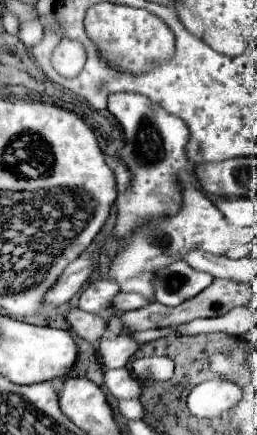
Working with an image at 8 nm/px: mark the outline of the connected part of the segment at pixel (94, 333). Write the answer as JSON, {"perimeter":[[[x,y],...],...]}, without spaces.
{"perimeter":[[[67,309],[63,315],[65,315],[65,321],[71,325],[71,331],[75,331],[79,337],[83,337],[91,343],[101,339],[107,329],[105,319],[95,313],[87,313],[81,309]]]}

